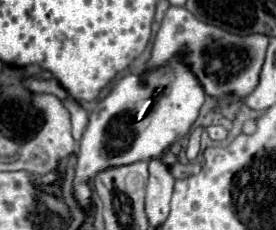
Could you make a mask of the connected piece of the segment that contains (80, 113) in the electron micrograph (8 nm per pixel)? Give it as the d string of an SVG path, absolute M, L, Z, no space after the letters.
M64 101L64 105L72 115L72 137L80 139L84 133L84 127L88 125L88 113L76 101Z

